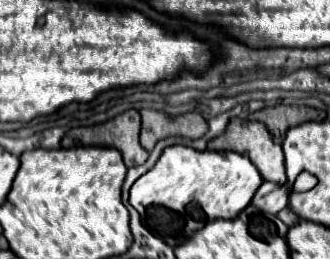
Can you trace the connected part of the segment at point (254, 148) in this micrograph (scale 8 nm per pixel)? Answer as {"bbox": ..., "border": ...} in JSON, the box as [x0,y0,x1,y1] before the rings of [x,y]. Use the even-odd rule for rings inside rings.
{"bbox":[207,119,287,183],"border":[[[231,119],[225,133],[211,139],[207,149],[235,151],[247,155],[265,181],[287,183],[283,149],[281,145],[273,143],[271,133],[263,123],[249,121],[249,119]]]}

